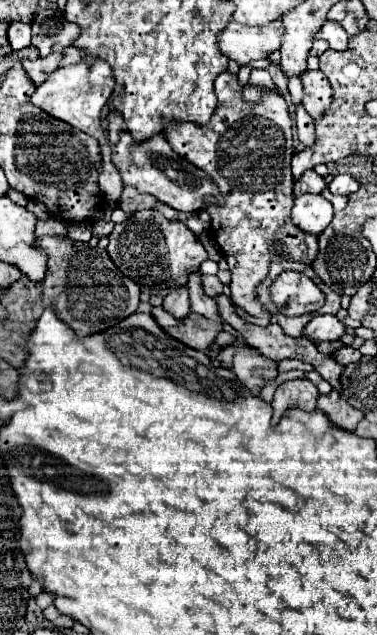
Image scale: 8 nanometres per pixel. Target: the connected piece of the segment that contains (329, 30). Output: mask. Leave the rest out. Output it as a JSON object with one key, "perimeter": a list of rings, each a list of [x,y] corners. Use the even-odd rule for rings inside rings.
{"perimeter":[[[326,22],[326,24],[314,34],[314,38],[316,38],[316,40],[326,40],[332,50],[344,50],[346,44],[348,44],[348,34],[346,34],[346,30],[344,30],[340,24],[334,24],[334,22]]]}

